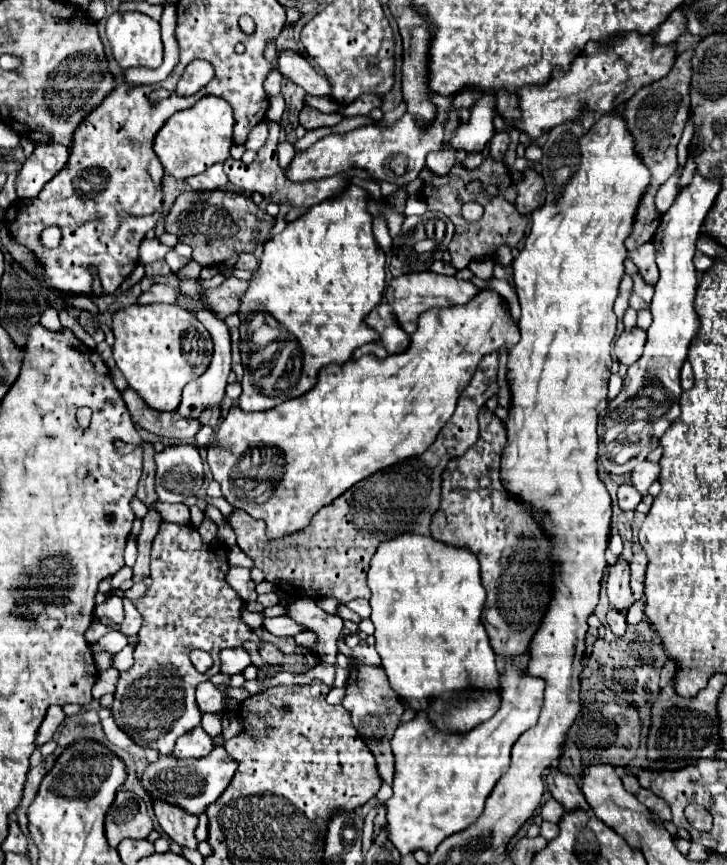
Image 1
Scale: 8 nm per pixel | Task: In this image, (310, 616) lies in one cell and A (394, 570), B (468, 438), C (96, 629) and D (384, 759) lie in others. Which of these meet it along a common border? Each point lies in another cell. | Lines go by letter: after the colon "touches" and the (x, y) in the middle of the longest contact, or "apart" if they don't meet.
A: apart
B: touches (306, 595)
C: apart
D: touches (347, 678)

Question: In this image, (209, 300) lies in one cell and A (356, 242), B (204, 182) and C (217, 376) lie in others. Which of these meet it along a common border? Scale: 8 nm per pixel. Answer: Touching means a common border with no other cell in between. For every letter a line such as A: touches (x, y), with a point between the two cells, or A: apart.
A: touches (241, 297)
B: apart
C: touches (210, 310)

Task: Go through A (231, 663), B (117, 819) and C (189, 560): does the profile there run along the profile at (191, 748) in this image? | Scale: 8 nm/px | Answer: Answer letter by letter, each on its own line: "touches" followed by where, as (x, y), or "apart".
A: apart
B: apart
C: touches (181, 735)

